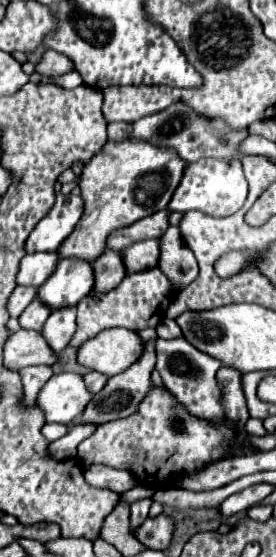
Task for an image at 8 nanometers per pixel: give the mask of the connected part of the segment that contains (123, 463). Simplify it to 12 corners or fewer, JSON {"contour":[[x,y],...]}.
{"contour":[[166,389],[78,445],[84,465],[160,487],[230,457]]}

